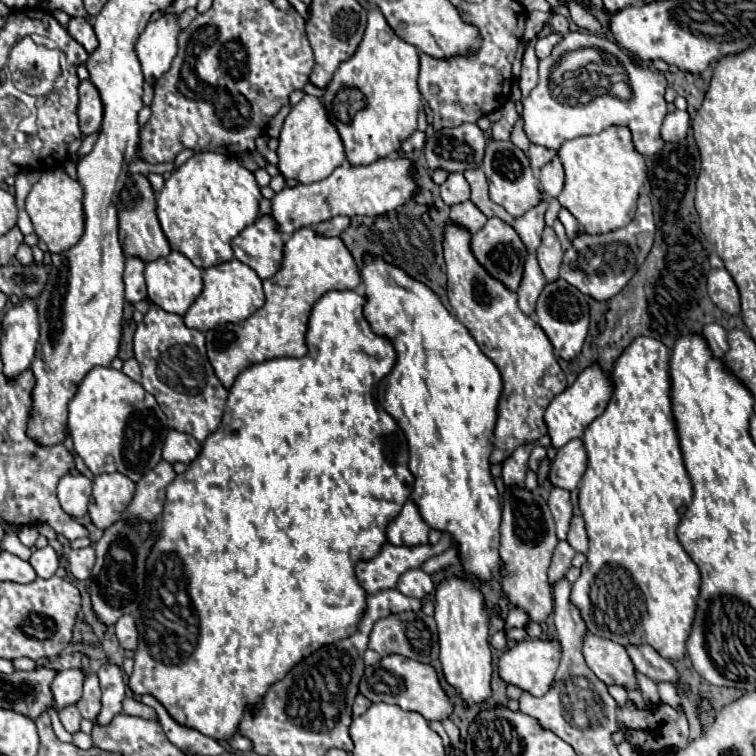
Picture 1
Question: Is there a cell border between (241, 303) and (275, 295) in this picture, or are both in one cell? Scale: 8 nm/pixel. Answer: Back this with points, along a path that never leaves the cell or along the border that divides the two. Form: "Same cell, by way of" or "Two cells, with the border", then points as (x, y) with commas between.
Two cells, with the border (204, 332), (221, 325), (242, 323), (253, 315), (255, 311), (261, 309), (265, 304), (264, 285)

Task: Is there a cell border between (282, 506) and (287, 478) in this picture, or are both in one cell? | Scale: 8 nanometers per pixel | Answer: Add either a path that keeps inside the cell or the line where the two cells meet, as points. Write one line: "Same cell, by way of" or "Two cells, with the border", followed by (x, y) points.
Same cell, by way of (281, 492)

